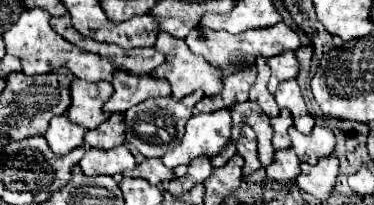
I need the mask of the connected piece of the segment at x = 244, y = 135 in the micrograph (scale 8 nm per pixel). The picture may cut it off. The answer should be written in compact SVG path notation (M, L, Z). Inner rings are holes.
M238 125L232 129L232 143L234 143L236 151L244 157L244 167L242 167L244 175L250 175L262 167L258 161L256 135L248 125Z

